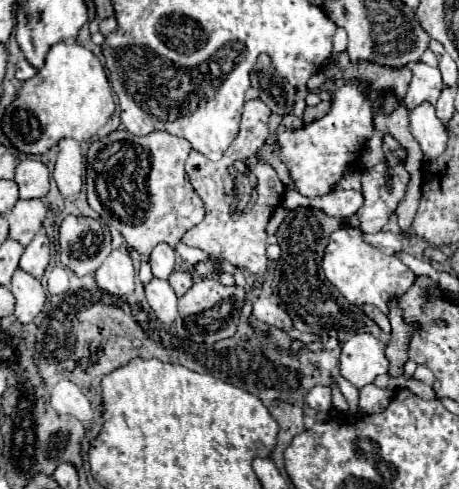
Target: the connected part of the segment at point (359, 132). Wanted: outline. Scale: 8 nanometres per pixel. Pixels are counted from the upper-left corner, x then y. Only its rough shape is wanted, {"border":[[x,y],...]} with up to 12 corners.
{"border":[[362,83],[336,91],[322,119],[278,127],[298,193],[322,197],[364,153],[372,103]]}

